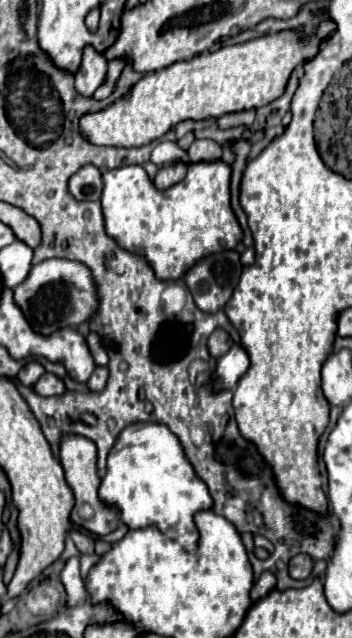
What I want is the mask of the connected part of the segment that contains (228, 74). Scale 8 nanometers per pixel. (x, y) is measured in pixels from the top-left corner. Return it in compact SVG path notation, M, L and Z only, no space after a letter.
M322 21L312 35L300 35L296 31L280 31L280 33L268 33L264 37L232 45L232 47L222 47L214 53L200 53L188 61L178 61L172 63L160 71L146 73L132 89L116 99L110 107L100 109L96 113L84 113L80 117L80 133L86 141L94 145L110 145L110 147L142 147L148 145L162 135L166 135L172 127L176 127L182 121L204 121L204 119L218 119L226 113L236 113L236 111L246 111L246 109L258 109L264 107L272 101L276 101L284 89L286 81L292 73L292 69L314 57L318 51L318 45L322 39L326 39L334 31L332 21Z

